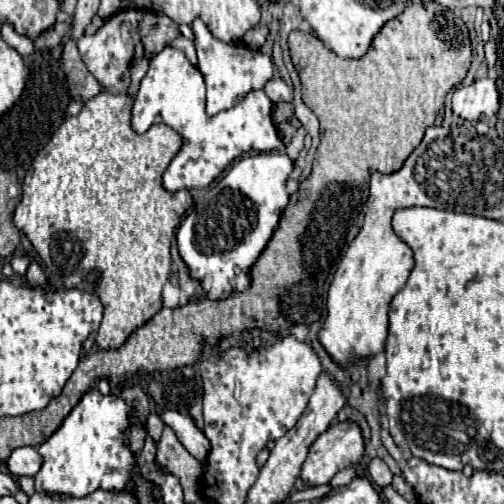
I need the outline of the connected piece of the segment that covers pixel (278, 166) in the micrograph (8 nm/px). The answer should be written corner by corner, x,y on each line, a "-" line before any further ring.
270,151
270,153
258,153
258,155
248,155
242,157
232,165
232,169
214,185
206,191
206,195
196,203
192,213
186,215
182,221
176,241
178,241
178,251
184,259
184,263
190,269
190,275
196,279
206,279
210,289
206,289
206,295
210,299
222,299
228,297
230,293
244,291
250,285
250,265
258,259
266,243
270,241
278,219
288,205
288,193
286,193
286,179
292,173
292,159
282,153
282,151

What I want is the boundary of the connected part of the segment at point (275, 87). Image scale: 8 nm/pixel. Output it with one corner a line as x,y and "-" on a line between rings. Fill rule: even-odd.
272,77
270,81
266,81
264,93
266,93
274,103
278,103
278,101
290,101
290,97
292,97
290,87
288,87
288,85
284,83
284,79
280,79
280,77

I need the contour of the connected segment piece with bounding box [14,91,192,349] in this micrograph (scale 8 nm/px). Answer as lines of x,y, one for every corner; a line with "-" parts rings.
102,91
98,95
94,95
92,99
88,99
82,107
82,111
74,117
68,117
60,129
54,133
54,137
48,141
48,145
36,155
30,171
24,177
24,195
22,201
16,207
14,213
14,225
32,241
34,249
38,251
38,255
42,257
42,261
46,263
48,271
52,273
52,277
60,279
62,285
70,285
70,287
78,287
82,291
94,293
100,297
104,309
104,319
100,323
98,335
96,335
96,345
100,349
116,349
120,347
128,335
138,329
140,325
144,325
150,317
154,317
154,313
158,313
162,309
162,287
164,283
170,279
170,271
172,271
172,257
170,257
170,243
174,237
176,227
180,225
180,217
184,217
186,209
192,205
192,197
186,189
177,192
168,192
162,187
162,173
168,167
168,163
172,161
172,157
178,153
182,141
178,137
178,133
174,133
174,129
170,127
152,127
148,129
144,135
132,131
130,127
130,111
132,111
132,95
128,93
120,93
120,95
112,95
108,91

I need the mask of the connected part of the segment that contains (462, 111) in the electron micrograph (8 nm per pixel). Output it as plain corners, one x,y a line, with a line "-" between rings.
478,79
468,87
460,87
452,97
452,111
460,119
480,121
490,119
498,111
498,91
492,79

